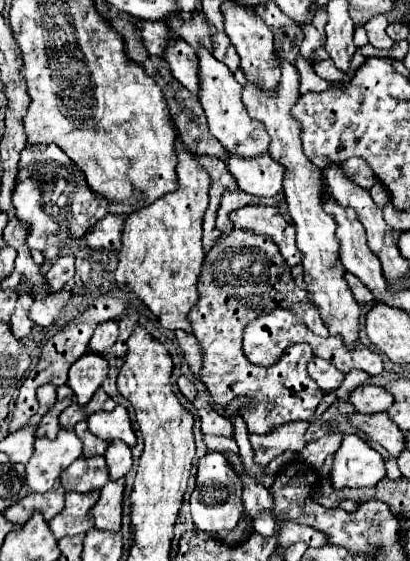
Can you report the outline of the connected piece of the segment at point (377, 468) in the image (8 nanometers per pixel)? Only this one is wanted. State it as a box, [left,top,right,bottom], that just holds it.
[329,435,383,489]

